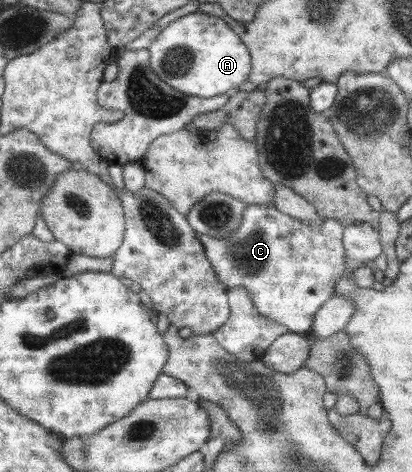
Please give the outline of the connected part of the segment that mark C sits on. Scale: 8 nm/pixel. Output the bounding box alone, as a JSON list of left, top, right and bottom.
[199,205,345,334]

